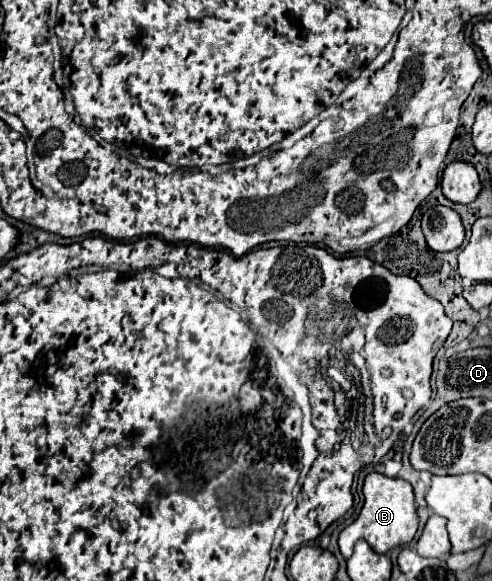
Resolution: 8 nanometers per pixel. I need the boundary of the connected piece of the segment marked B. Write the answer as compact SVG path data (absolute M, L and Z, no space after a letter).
M371 473L365 479L363 495L365 495L365 505L359 517L349 527L345 527L339 535L339 551L345 559L351 557L357 539L365 539L377 553L387 553L393 547L407 545L415 537L419 517L417 517L415 493L411 483L407 483L405 479L391 479L381 473Z

